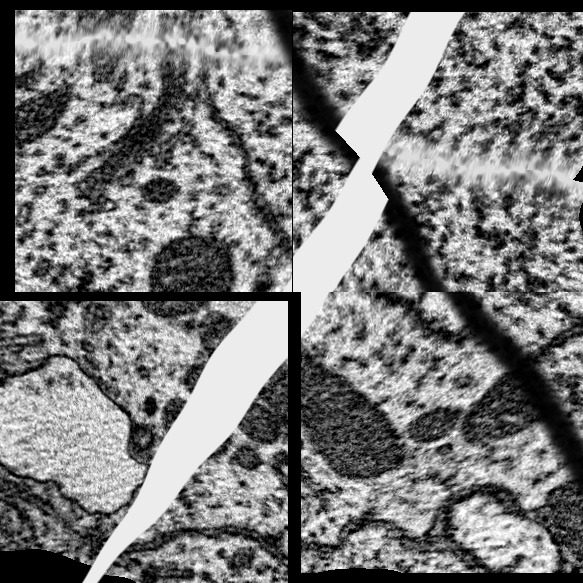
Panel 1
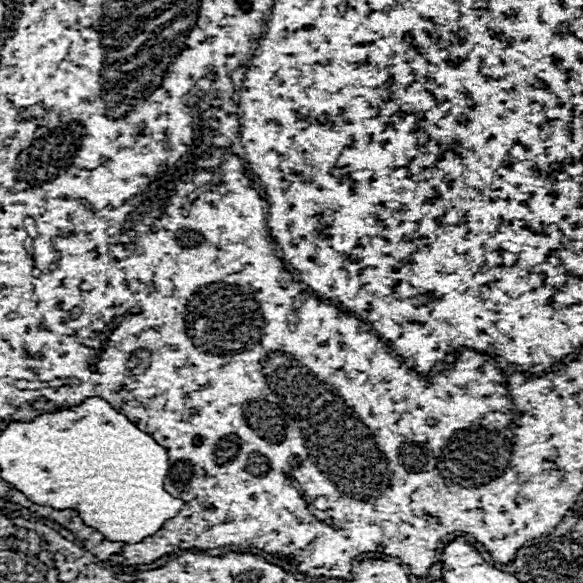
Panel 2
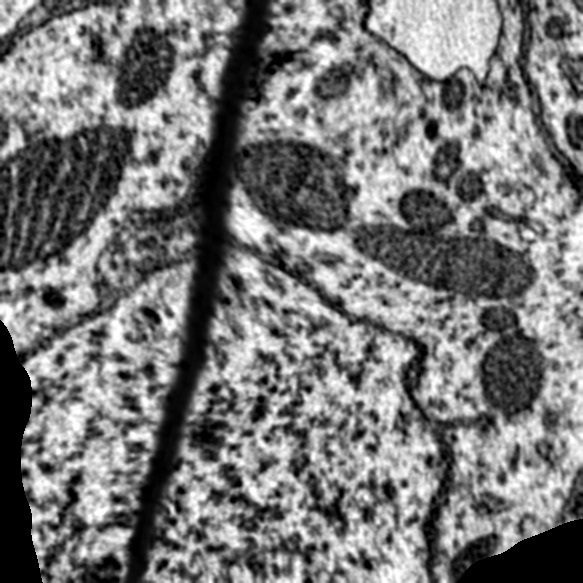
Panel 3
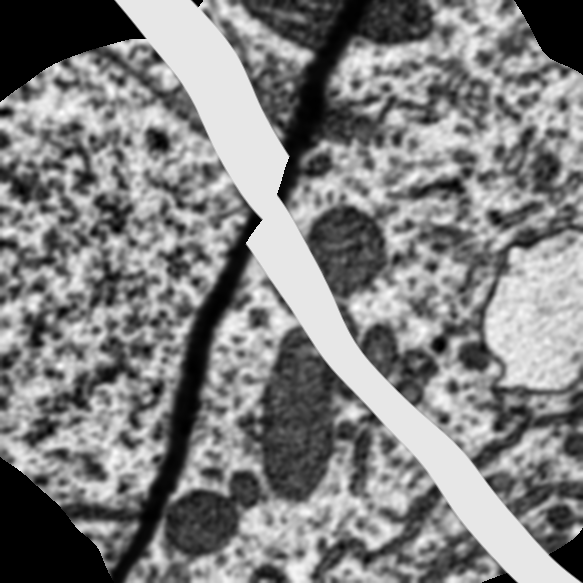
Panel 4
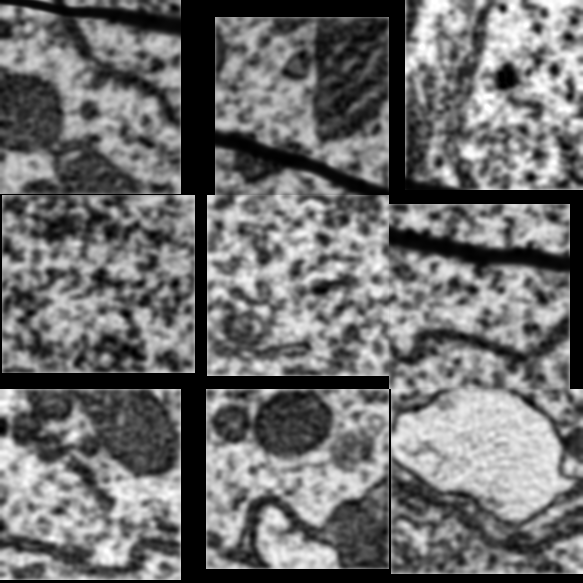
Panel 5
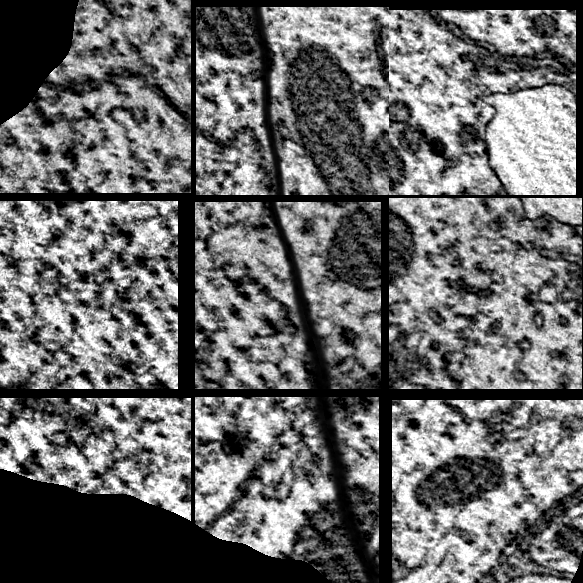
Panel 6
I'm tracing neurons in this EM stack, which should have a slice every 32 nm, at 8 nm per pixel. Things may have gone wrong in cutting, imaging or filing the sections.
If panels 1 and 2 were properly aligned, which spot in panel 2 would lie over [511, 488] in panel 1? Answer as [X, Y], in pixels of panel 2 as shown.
[487, 541]

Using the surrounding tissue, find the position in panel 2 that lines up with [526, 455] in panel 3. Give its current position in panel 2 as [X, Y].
[549, 449]

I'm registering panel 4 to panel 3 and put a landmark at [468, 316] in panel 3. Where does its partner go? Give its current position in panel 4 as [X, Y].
[239, 460]

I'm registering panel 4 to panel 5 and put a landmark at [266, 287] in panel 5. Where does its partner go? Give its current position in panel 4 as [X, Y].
[496, 150]

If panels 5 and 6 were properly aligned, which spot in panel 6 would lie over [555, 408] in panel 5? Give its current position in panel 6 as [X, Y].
[479, 171]

